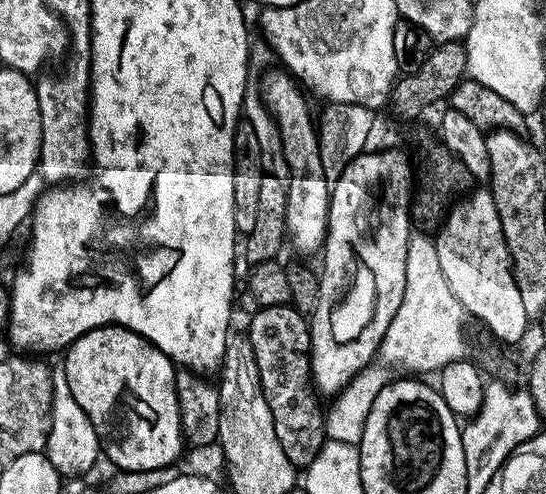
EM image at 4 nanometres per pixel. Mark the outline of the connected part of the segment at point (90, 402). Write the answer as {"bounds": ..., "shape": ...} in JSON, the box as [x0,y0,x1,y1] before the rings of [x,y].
{"bounds":[61,326,185,471],"shape":[[[98,326],[67,347],[61,367],[68,378],[69,389],[78,404],[88,414],[99,437],[99,449],[112,462],[116,471],[165,469],[179,462],[179,453],[185,450],[185,439],[175,391],[176,365],[156,346],[137,332],[124,326]]]}

